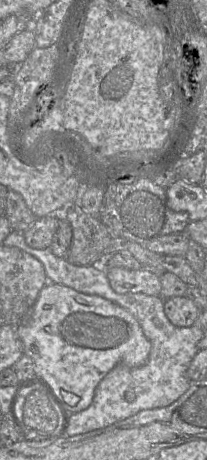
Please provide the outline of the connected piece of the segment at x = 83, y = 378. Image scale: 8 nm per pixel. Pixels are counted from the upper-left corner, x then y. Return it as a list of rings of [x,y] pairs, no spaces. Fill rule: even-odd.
[[[47,283],[18,327],[23,354],[34,362],[34,379],[45,383],[69,413],[86,409],[99,382],[117,365],[143,366],[151,343],[138,321],[121,306],[96,295]]]

